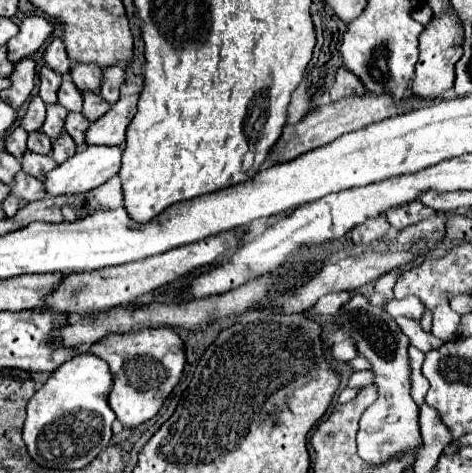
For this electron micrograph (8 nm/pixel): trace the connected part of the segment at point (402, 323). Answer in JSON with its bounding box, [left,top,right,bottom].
[395,317,446,352]

